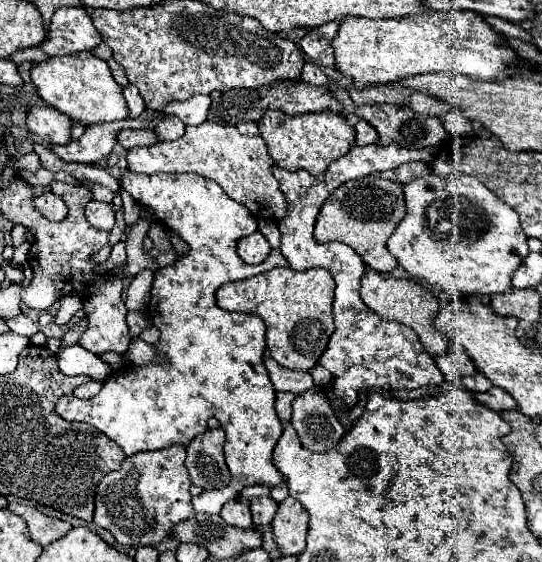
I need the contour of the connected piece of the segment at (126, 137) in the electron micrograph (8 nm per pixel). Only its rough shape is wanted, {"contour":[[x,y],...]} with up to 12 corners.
{"contour":[[121,129],[115,139],[125,149],[157,143],[149,129]]}

